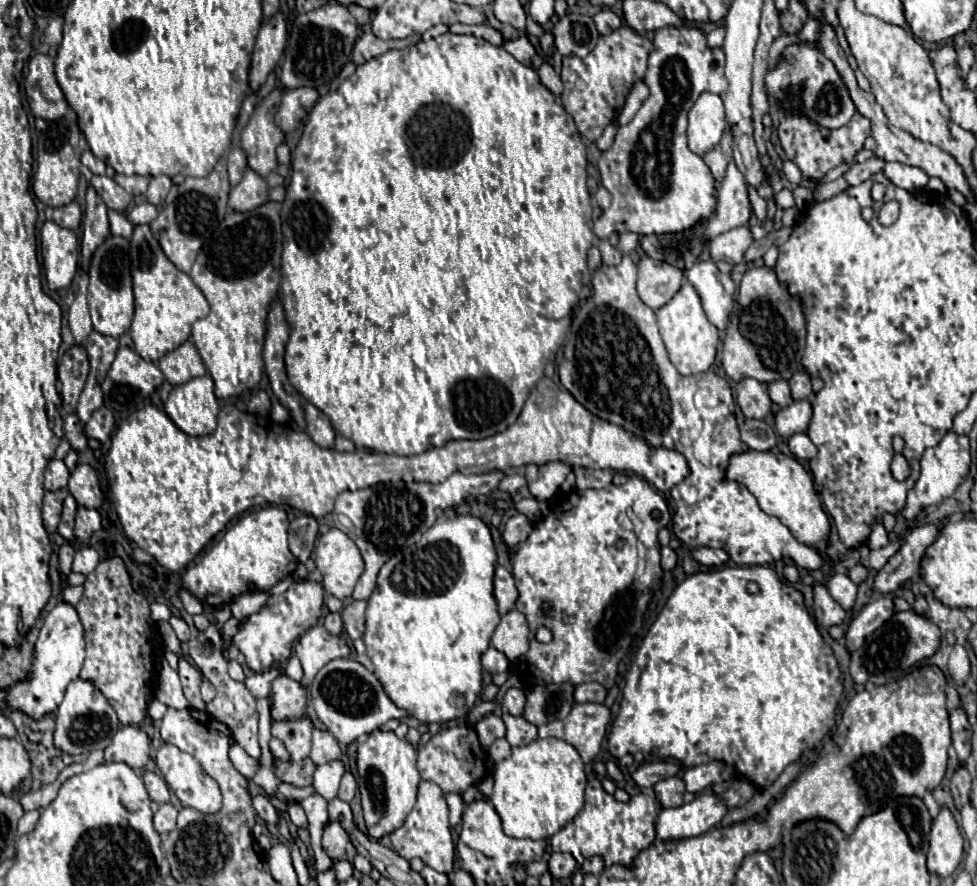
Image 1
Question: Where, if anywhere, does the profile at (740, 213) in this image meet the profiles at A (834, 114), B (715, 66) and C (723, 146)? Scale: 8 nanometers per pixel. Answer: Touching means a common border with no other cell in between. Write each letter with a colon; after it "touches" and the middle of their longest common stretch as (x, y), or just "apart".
A: apart
B: touches (716, 202)
C: touches (725, 172)

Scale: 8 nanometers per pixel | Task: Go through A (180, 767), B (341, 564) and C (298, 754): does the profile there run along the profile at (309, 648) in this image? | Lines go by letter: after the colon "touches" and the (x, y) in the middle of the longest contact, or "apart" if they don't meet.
A: apart
B: apart
C: apart

